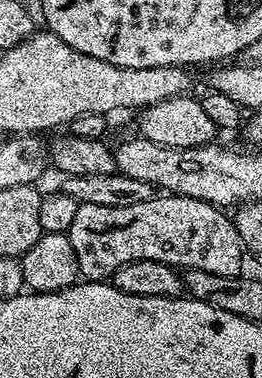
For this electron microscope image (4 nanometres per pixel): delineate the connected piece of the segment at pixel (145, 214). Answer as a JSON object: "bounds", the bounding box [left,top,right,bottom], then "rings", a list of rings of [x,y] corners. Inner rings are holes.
{"bounds":[65,193,245,281],"rings":[[[159,193],[149,201],[120,207],[80,203],[73,225],[65,234],[73,245],[73,253],[77,253],[80,276],[87,281],[110,280],[113,272],[121,265],[129,265],[129,261],[161,261],[176,269],[205,269],[205,273],[217,273],[217,277],[243,275],[245,271],[245,248],[232,216],[212,203],[184,195]]]}

